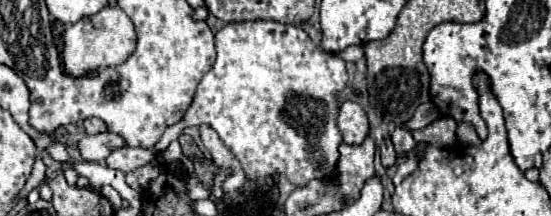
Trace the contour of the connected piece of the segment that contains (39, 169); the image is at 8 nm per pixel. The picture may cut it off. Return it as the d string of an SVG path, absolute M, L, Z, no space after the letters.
M36 157L36 163L34 163L34 169L32 169L32 175L30 175L30 179L26 181L26 187L22 189L22 199L34 189L34 187L38 187L42 181L44 181L44 175L46 175L46 165L44 165L44 161L40 159L40 157Z

